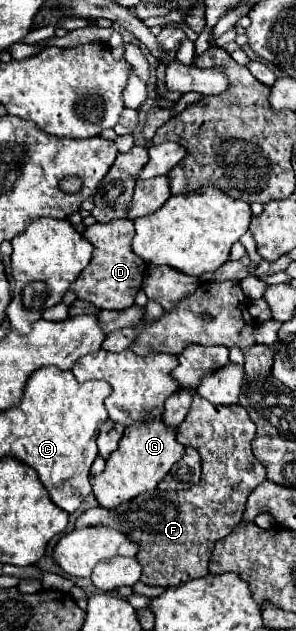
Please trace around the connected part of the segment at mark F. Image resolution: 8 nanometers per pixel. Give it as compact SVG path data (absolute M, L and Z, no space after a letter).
M194 393L192 407L178 425L178 441L186 447L192 445L200 453L200 483L188 491L146 491L114 509L96 505L76 519L76 529L108 527L134 541L140 547L136 559L142 565L140 581L144 585L168 587L208 575L212 545L232 533L236 527L236 513L240 525L248 495L266 479L266 469L250 447L254 435L256 425L242 405L212 405Z

